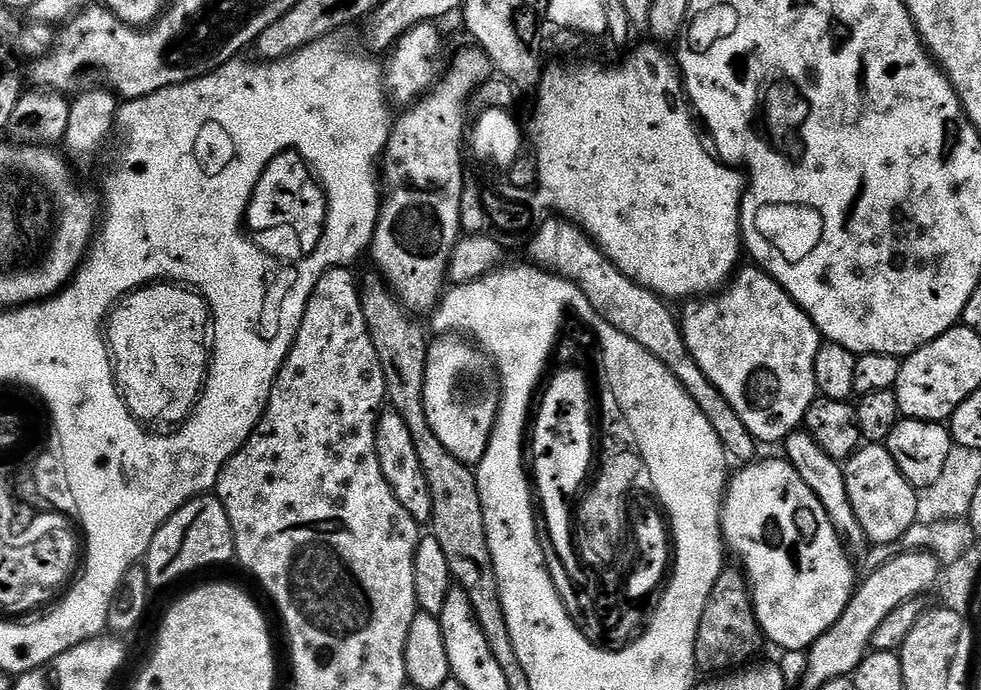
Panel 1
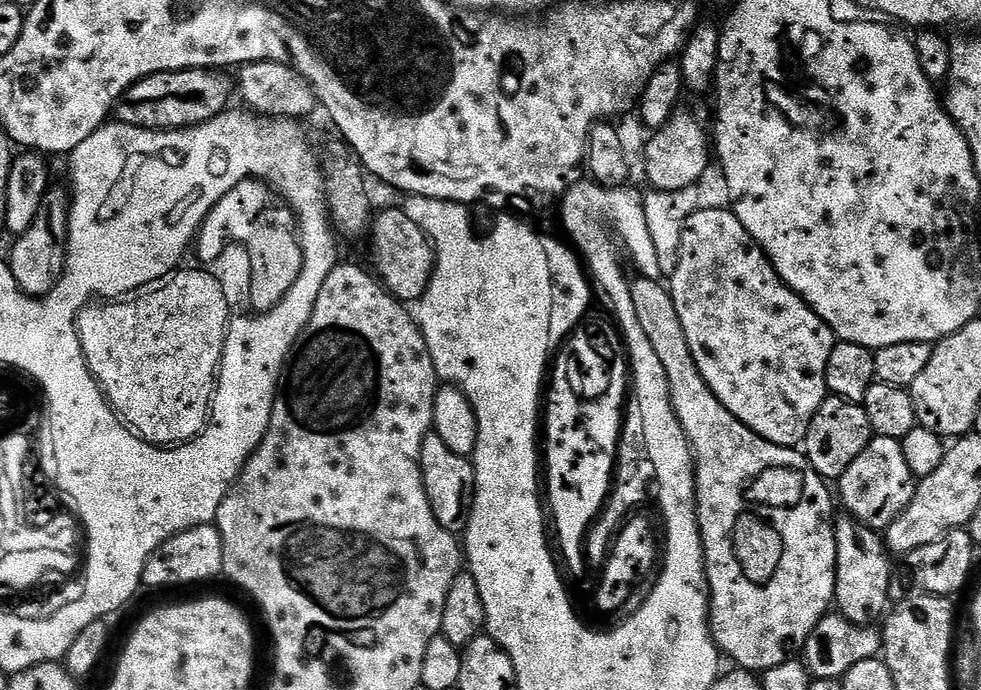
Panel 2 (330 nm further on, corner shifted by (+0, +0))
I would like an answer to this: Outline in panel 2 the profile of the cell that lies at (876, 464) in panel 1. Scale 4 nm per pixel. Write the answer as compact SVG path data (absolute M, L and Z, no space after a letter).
M873 435L858 458L854 458L854 462L850 462L848 469L841 474L838 487L838 500L844 503L843 511L864 526L871 525L874 522L871 520L879 516L893 518L899 515L910 502L914 487L914 477L904 457L903 443L894 438Z

